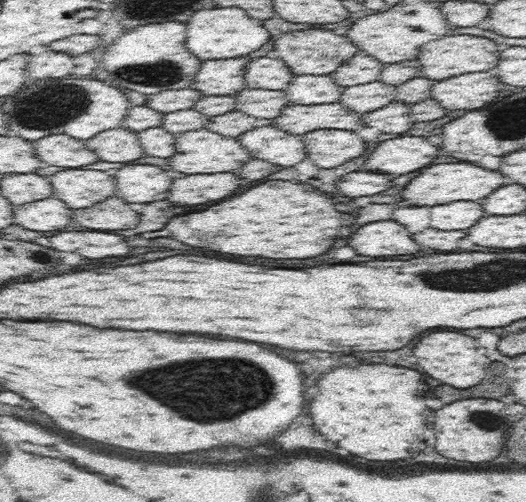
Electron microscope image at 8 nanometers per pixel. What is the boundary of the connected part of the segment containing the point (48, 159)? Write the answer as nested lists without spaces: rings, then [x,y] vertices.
[[[67,134],[47,135],[33,143],[36,154],[41,161],[45,161],[45,165],[75,169],[100,160],[86,140],[75,139]]]

